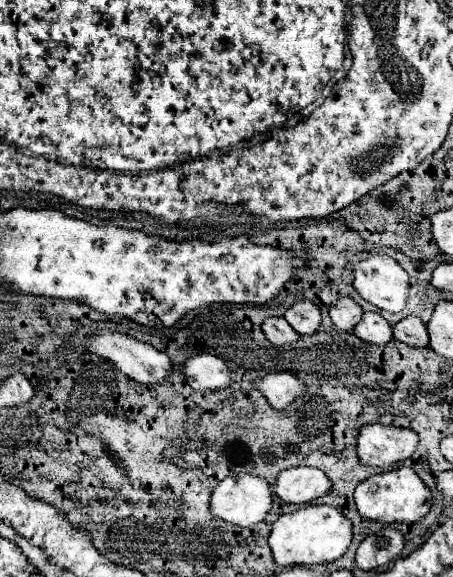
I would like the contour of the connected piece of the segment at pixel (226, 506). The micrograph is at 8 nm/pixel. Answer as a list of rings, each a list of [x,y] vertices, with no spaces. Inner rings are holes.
[[[238,473],[226,477],[212,493],[210,511],[214,517],[240,527],[264,521],[272,509],[272,487],[264,477]]]

